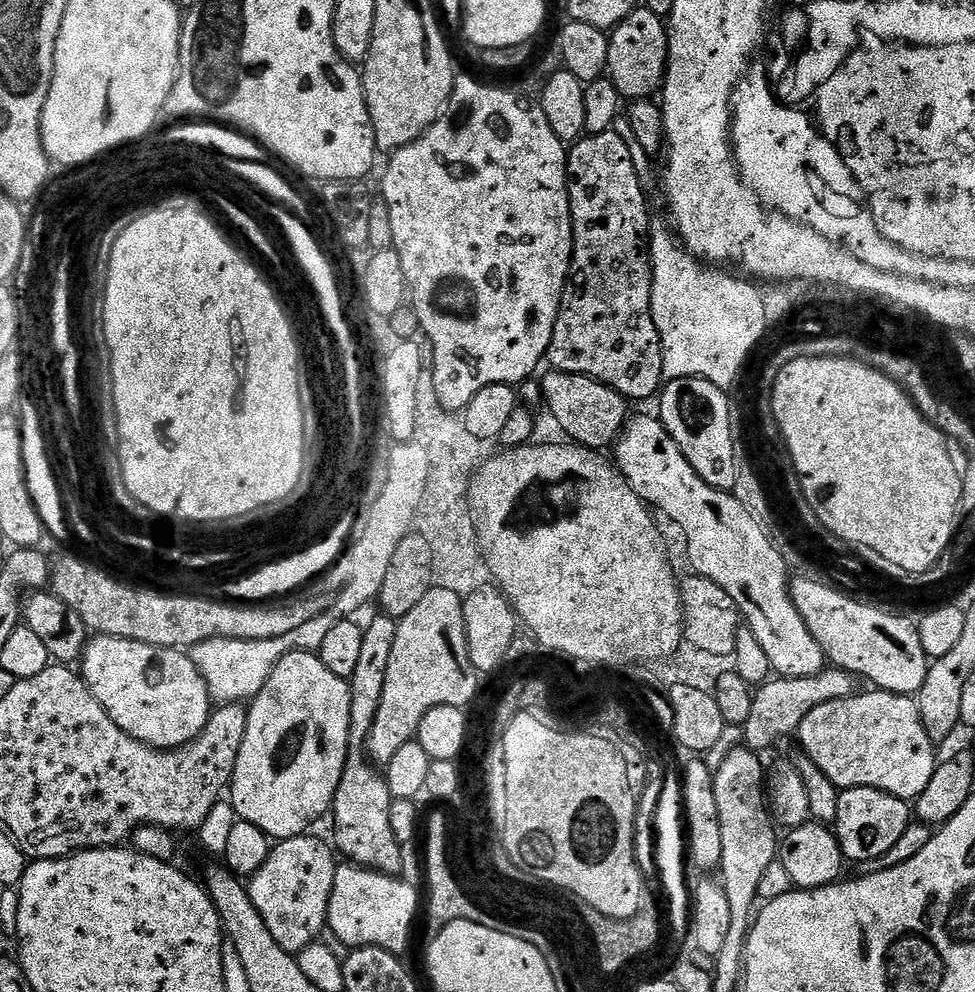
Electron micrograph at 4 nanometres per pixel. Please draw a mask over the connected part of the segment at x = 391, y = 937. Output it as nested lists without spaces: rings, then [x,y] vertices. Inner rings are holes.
[[[344,862],[334,874],[334,888],[328,907],[329,928],[334,930],[348,950],[381,947],[382,950],[404,954],[412,940],[412,923],[416,911],[421,911],[422,896],[412,884],[396,874],[373,872],[359,864]]]

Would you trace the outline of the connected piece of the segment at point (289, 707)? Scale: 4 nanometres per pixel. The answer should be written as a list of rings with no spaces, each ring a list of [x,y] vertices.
[[[288,652],[280,661],[278,666],[266,678],[266,686],[257,696],[252,697],[248,708],[248,721],[246,722],[246,738],[242,738],[242,750],[238,750],[238,762],[234,766],[232,783],[230,785],[230,803],[239,819],[245,820],[247,824],[258,826],[265,836],[273,841],[279,842],[289,840],[295,836],[305,835],[308,828],[319,816],[329,815],[332,799],[338,790],[338,782],[342,782],[344,768],[348,764],[348,731],[350,730],[350,690],[348,681],[338,678],[338,674],[332,673],[327,666],[322,666],[319,655],[316,652]]]

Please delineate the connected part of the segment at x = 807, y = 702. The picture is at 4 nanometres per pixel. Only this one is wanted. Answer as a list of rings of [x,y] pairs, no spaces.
[[[826,666],[818,674],[802,678],[781,676],[769,679],[767,684],[761,684],[755,689],[750,706],[750,718],[746,718],[742,726],[743,743],[753,752],[764,754],[767,748],[774,747],[779,740],[784,740],[787,736],[795,737],[810,710],[818,710],[818,706],[826,706],[826,702],[857,695],[856,684],[858,685],[857,677],[835,666]]]

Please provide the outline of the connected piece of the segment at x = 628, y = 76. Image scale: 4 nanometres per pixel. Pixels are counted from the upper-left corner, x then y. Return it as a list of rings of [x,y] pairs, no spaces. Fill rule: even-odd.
[[[638,6],[617,28],[611,29],[608,45],[610,54],[607,75],[625,101],[647,100],[661,91],[664,72],[668,68],[668,30],[662,17],[651,12],[649,8]]]

